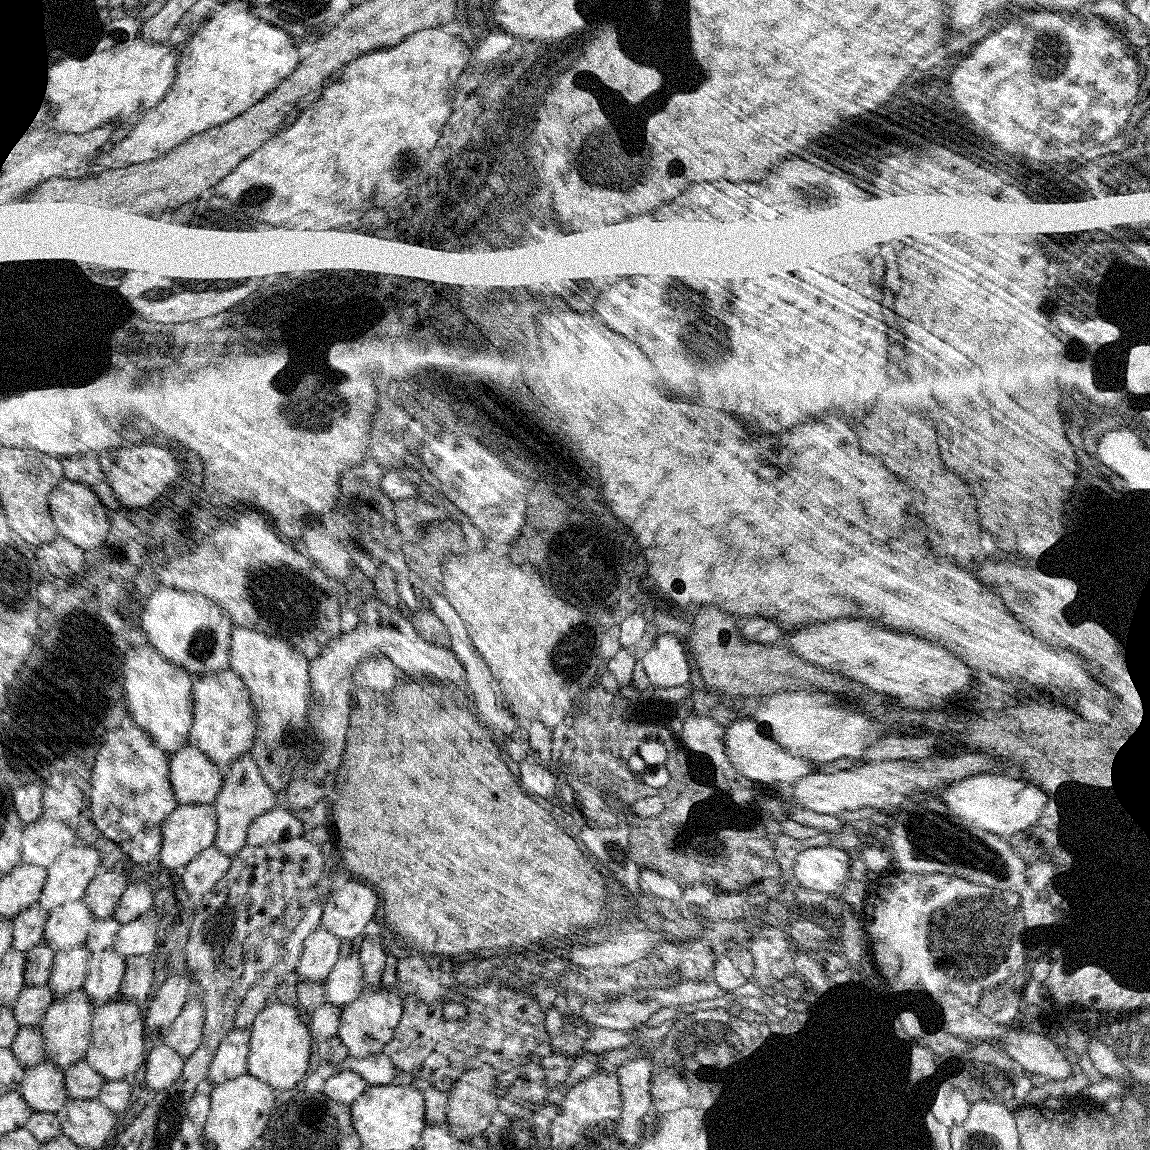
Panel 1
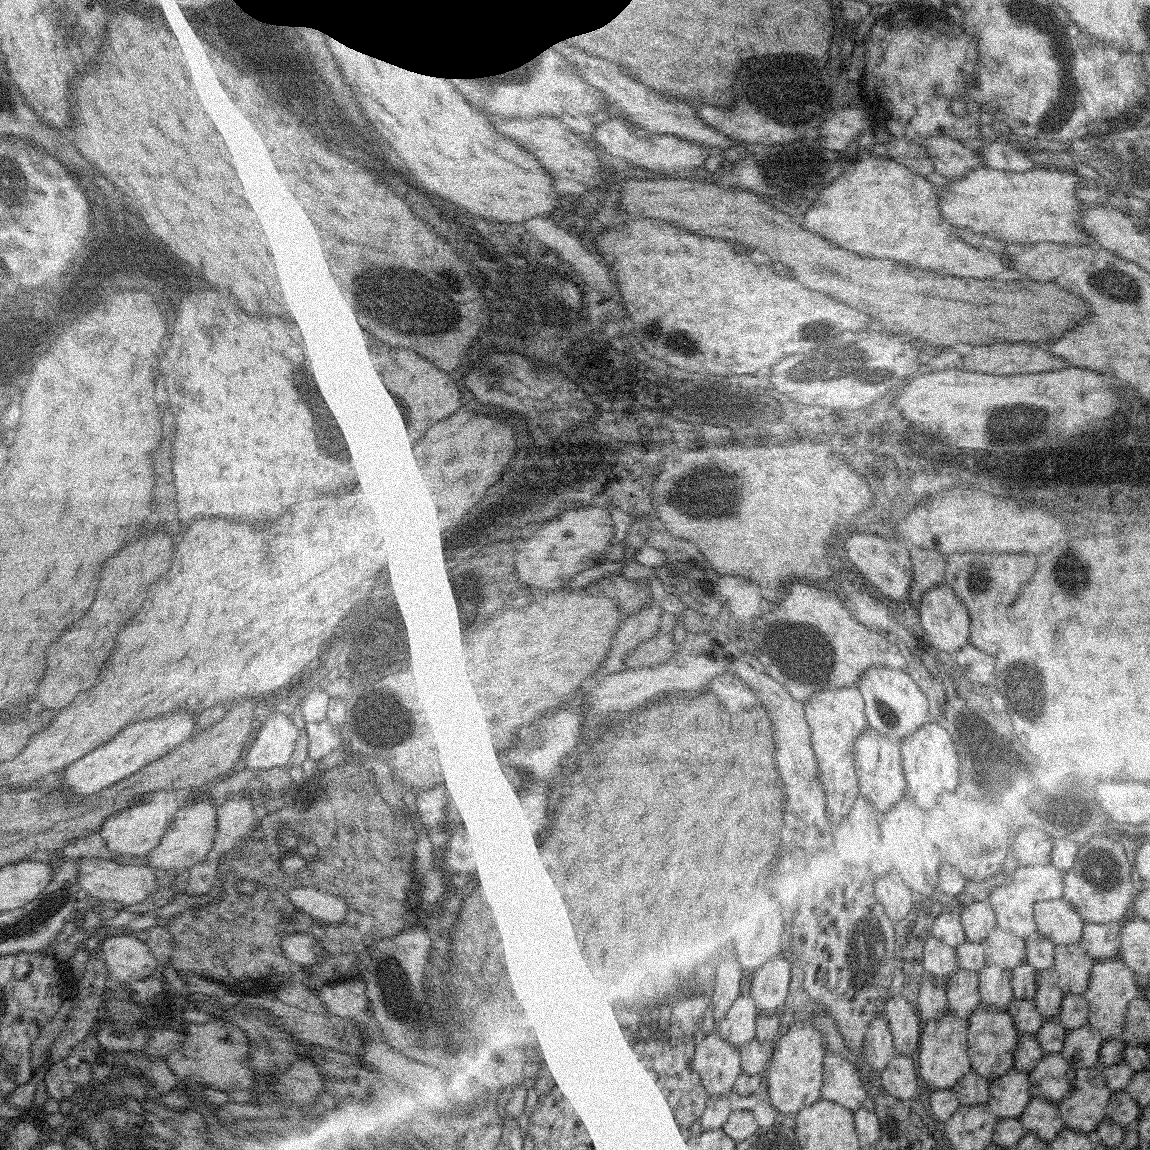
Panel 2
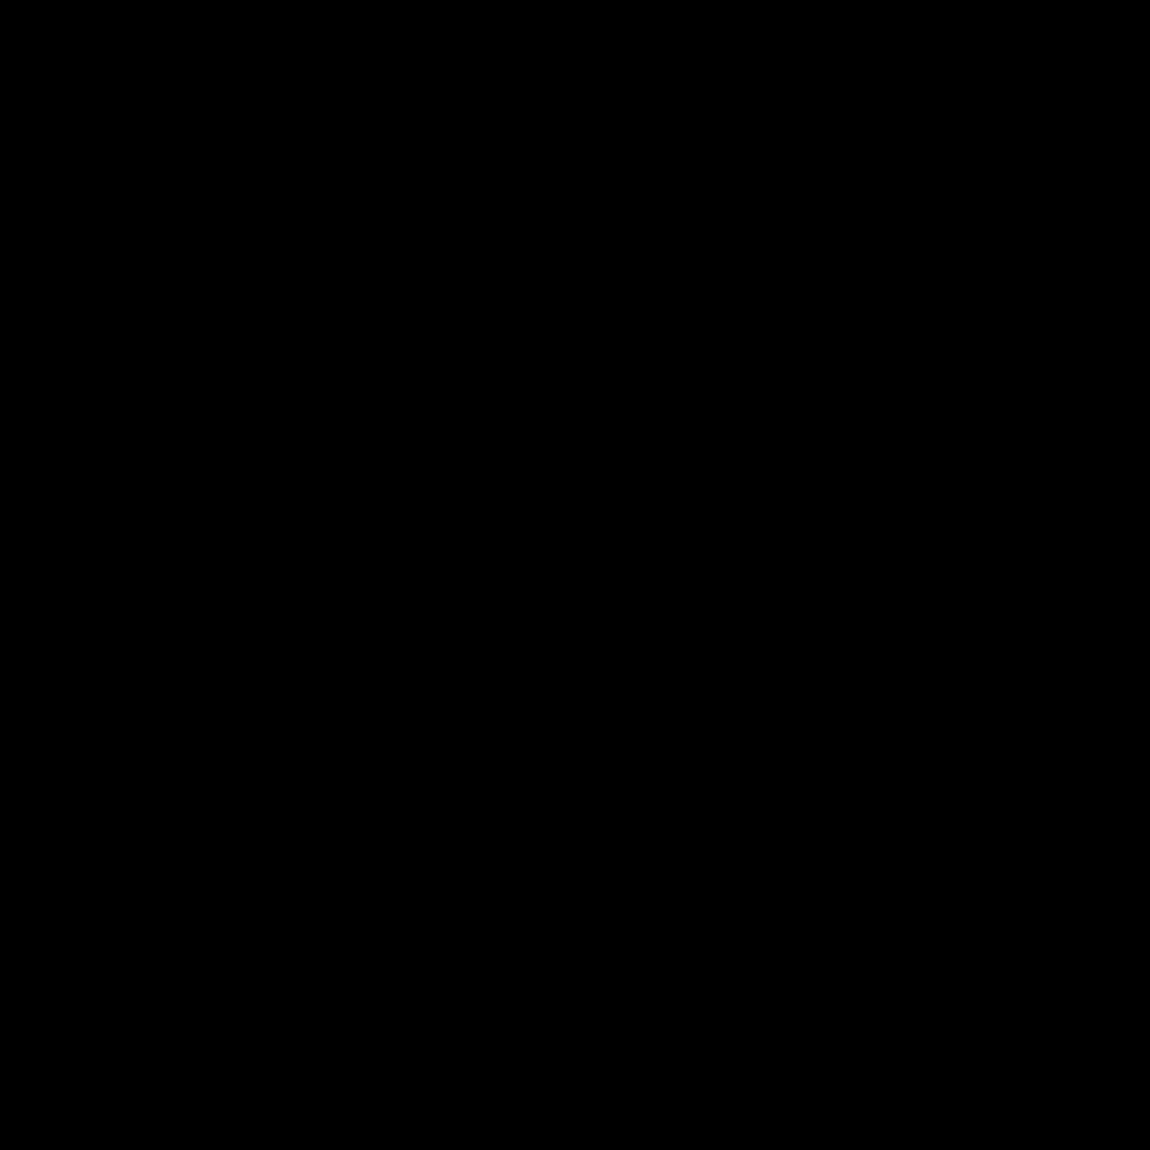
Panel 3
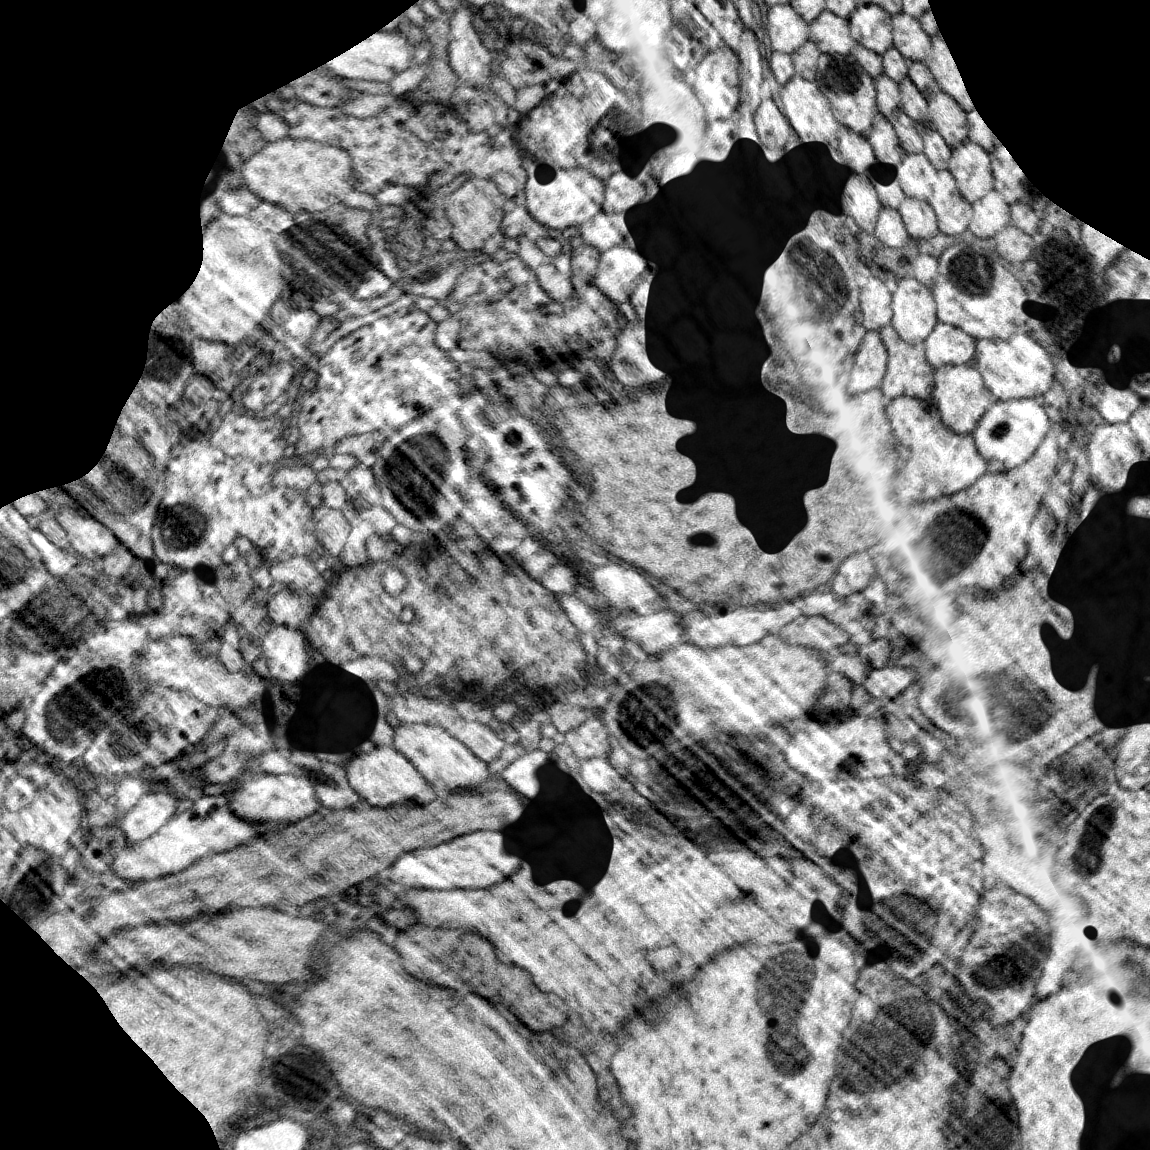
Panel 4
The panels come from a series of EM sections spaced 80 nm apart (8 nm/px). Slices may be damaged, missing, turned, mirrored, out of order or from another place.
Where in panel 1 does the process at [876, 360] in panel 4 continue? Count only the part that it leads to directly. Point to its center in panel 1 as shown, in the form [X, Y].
[275, 825]

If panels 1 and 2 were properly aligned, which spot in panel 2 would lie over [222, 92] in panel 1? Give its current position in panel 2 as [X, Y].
[872, 230]

